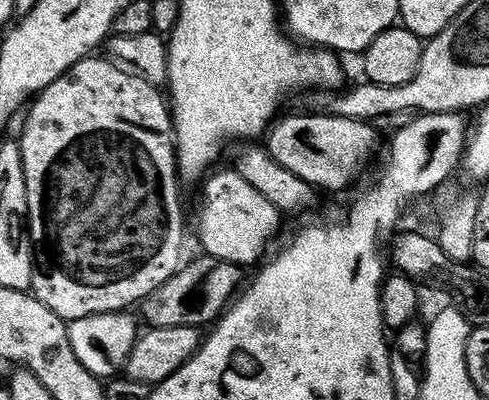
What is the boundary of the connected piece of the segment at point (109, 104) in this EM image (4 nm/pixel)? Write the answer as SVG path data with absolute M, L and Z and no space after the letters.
M87 57L79 63L73 63L56 81L52 81L44 90L33 96L26 115L26 124L22 127L22 139L17 140L22 154L24 185L28 193L28 226L30 241L34 248L34 275L30 278L29 290L52 313L67 321L79 319L85 315L98 315L101 311L120 311L151 295L168 277L179 270L182 259L182 203L178 200L180 176L176 166L176 148L174 146L174 124L172 112L155 84L148 82L143 75L133 69L119 65L113 58L94 59Z

